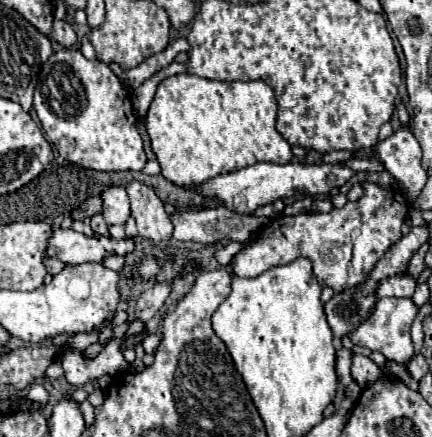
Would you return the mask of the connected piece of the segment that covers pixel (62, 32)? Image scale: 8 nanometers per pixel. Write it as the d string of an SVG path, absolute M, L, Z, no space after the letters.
M54 19L50 37L52 37L56 43L60 43L62 47L66 47L66 49L76 45L76 33L74 33L72 25L68 25L66 21L60 21L60 19Z

